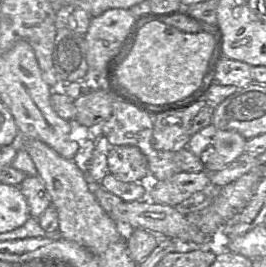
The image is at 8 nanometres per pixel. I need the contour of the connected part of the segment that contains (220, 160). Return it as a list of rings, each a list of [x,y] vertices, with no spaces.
[[[214,125],[191,136],[187,148],[200,158],[204,171],[219,171],[245,152],[247,139],[234,130],[222,130]]]

